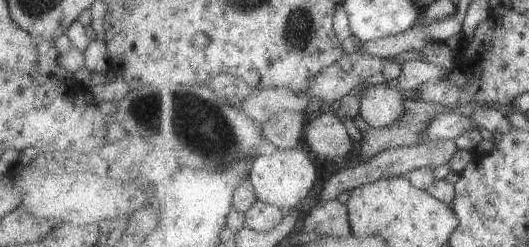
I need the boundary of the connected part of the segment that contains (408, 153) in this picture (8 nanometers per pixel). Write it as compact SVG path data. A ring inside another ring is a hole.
M455 140L449 141L428 141L422 142L422 144L412 145L411 147L398 147L395 149L388 149L376 155L373 159L367 163L360 162L355 167L349 167L344 170L340 170L333 176L331 176L321 191L320 200L333 201L338 198L344 190L354 190L358 186L362 186L368 183L380 179L389 179L390 177L399 177L407 175L412 170L420 168L422 166L429 166L431 169L438 168L439 164L447 163L452 160L454 152L456 152L457 144Z

